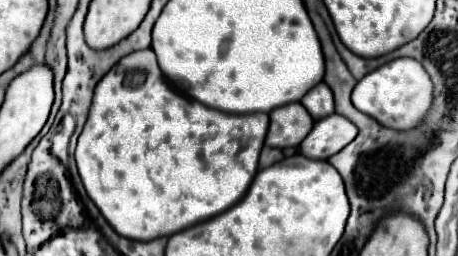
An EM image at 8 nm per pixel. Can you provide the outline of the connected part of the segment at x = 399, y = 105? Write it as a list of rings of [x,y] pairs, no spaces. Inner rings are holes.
[[[411,57],[393,59],[383,67],[367,73],[355,85],[351,101],[359,111],[371,115],[385,127],[395,127],[395,129],[417,127],[423,115],[427,113],[427,107],[431,105],[431,79],[427,71],[423,71],[419,61]]]

